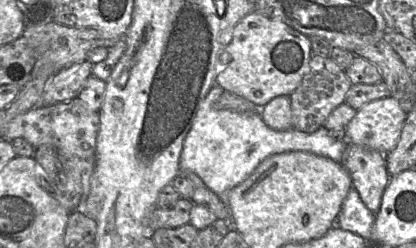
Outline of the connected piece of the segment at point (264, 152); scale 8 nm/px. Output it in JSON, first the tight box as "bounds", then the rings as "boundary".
{"bounds":[180,84,348,205],"boundary":[[[215,84],[201,103],[183,143],[180,155],[180,172],[195,172],[202,179],[205,186],[214,191],[224,204],[227,205],[228,192],[246,180],[266,158],[272,155],[304,151],[341,162],[344,150],[348,144],[346,140],[334,140],[328,135],[328,130],[324,127],[319,128],[313,133],[305,133],[293,128],[285,131],[273,130],[264,123],[260,114],[261,109],[258,108],[252,112],[215,109],[214,104],[223,91],[223,88]]]}

